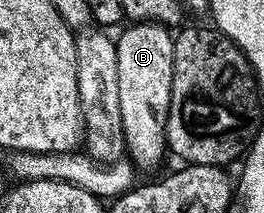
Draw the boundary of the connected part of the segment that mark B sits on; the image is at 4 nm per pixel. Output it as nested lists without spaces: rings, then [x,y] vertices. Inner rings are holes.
[[[151,21],[122,28],[116,38],[119,55],[119,107],[123,115],[125,148],[130,158],[145,165],[157,165],[167,157],[165,128],[171,103],[174,34]],[[125,29],[125,30],[124,30]],[[138,157],[138,158],[137,158]]]

